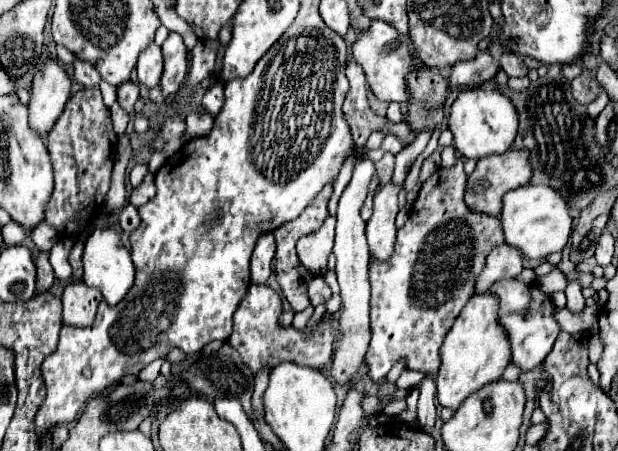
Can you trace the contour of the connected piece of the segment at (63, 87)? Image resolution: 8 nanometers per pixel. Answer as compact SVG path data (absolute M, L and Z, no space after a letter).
M48 60L46 66L34 76L34 88L30 96L30 126L40 136L46 136L56 118L60 118L70 98L70 78L58 60Z

